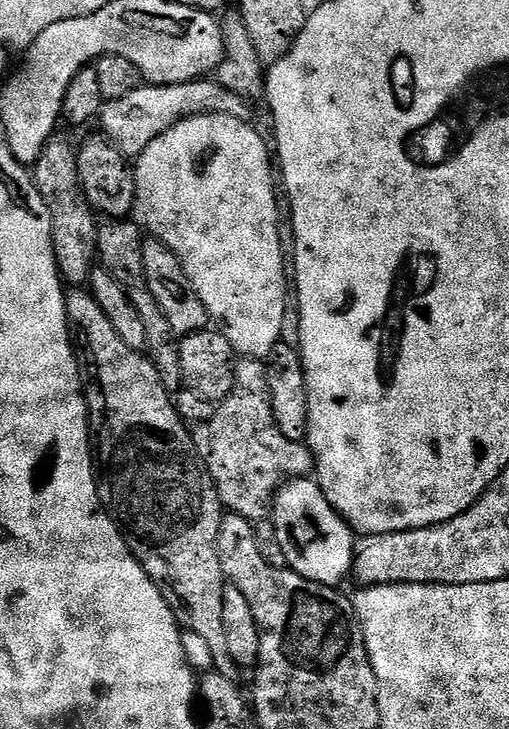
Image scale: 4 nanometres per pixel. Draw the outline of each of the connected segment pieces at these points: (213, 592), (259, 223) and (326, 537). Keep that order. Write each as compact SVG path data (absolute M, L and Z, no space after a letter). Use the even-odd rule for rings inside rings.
M69 291L64 297L64 305L66 306L68 337L72 340L76 362L80 366L82 380L86 385L88 411L91 423L94 425L94 456L98 461L96 489L100 495L101 509L107 512L108 517L116 523L116 529L122 534L126 546L132 551L134 558L142 566L142 570L146 570L146 574L152 579L154 586L158 586L162 598L166 598L166 602L170 606L177 624L185 632L198 634L210 646L210 654L214 656L215 671L220 672L224 676L235 677L238 669L236 663L230 658L230 650L226 650L226 629L222 627L222 598L224 597L226 581L224 579L224 571L220 565L220 559L218 558L218 550L216 549L222 519L222 505L218 490L196 452L196 442L193 433L190 431L189 425L185 424L176 413L173 397L162 386L162 378L158 378L158 370L154 370L152 361L148 359L144 352L130 350L130 346L126 346L126 342L122 342L122 338L118 338L118 333L115 332L114 326L110 326L110 318L106 318L106 314L102 314L102 306L98 306L98 302L94 302L91 291Z
M214 114L213 116L191 116L190 118L186 118L185 120L179 120L177 124L174 126L170 126L168 130L163 132L161 136L158 138L154 138L154 142L150 142L150 146L146 146L146 150L140 157L135 161L134 171L136 174L136 207L135 211L140 212L140 217L138 217L139 223L143 225L145 229L148 228L153 237L155 239L160 240L162 243L166 245L167 248L173 252L178 259L180 259L180 264L184 268L184 273L186 274L186 278L190 278L190 286L194 286L194 290L198 294L198 298L202 298L202 306L206 306L206 310L208 311L209 317L213 321L216 320L218 323L219 331L223 332L224 336L230 342L230 346L232 347L233 352L239 354L244 358L251 358L254 360L264 360L267 356L272 353L274 350L274 346L280 343L280 335L282 334L282 306L286 306L286 282L284 281L284 275L282 274L282 251L279 245L278 240L278 228L282 223L282 217L279 214L279 210L276 206L276 198L278 195L278 188L276 189L274 185L272 185L272 176L274 180L274 164L270 159L270 148L269 145L265 144L262 137L259 137L256 133L255 127L247 120L239 120L238 118L234 118L233 116L227 116L226 114Z
M301 478L284 483L280 487L280 491L276 493L276 501L272 503L270 519L278 534L278 542L286 553L286 562L291 571L298 573L299 576L310 582L319 584L340 586L344 576L346 580L352 571L352 559L356 556L357 541L354 539L354 533L348 527L348 523L337 514L334 506L330 506L326 494L322 494L320 485L316 483L315 479Z

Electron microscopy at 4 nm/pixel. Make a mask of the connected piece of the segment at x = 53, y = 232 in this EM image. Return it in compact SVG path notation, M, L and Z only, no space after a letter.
M56 134L48 141L48 145L44 147L42 154L30 168L32 182L50 218L50 238L56 259L56 269L60 271L61 281L68 286L87 285L92 279L92 269L97 259L98 216L92 211L80 185L76 169L76 153L74 144L72 148L70 141L63 140L59 134Z

